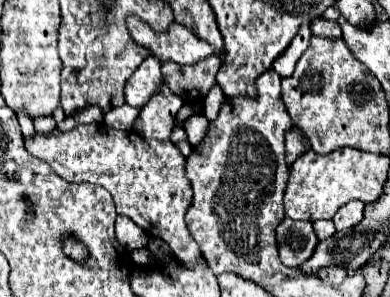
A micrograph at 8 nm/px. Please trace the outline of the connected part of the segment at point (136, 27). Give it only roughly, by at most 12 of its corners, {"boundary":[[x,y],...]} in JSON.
{"boundary":[[126,18],[134,42],[160,62],[186,66],[218,54],[190,28],[172,22],[156,32]]}

